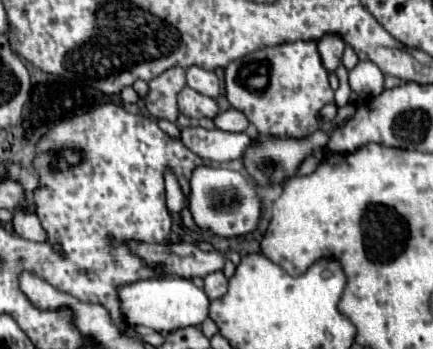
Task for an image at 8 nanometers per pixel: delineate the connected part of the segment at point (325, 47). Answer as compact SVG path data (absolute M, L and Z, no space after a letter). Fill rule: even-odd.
M327 34L327 36L323 36L319 40L317 50L319 50L321 62L323 62L323 66L325 66L327 72L335 72L337 70L337 64L341 64L343 48L345 48L345 42L339 36Z

